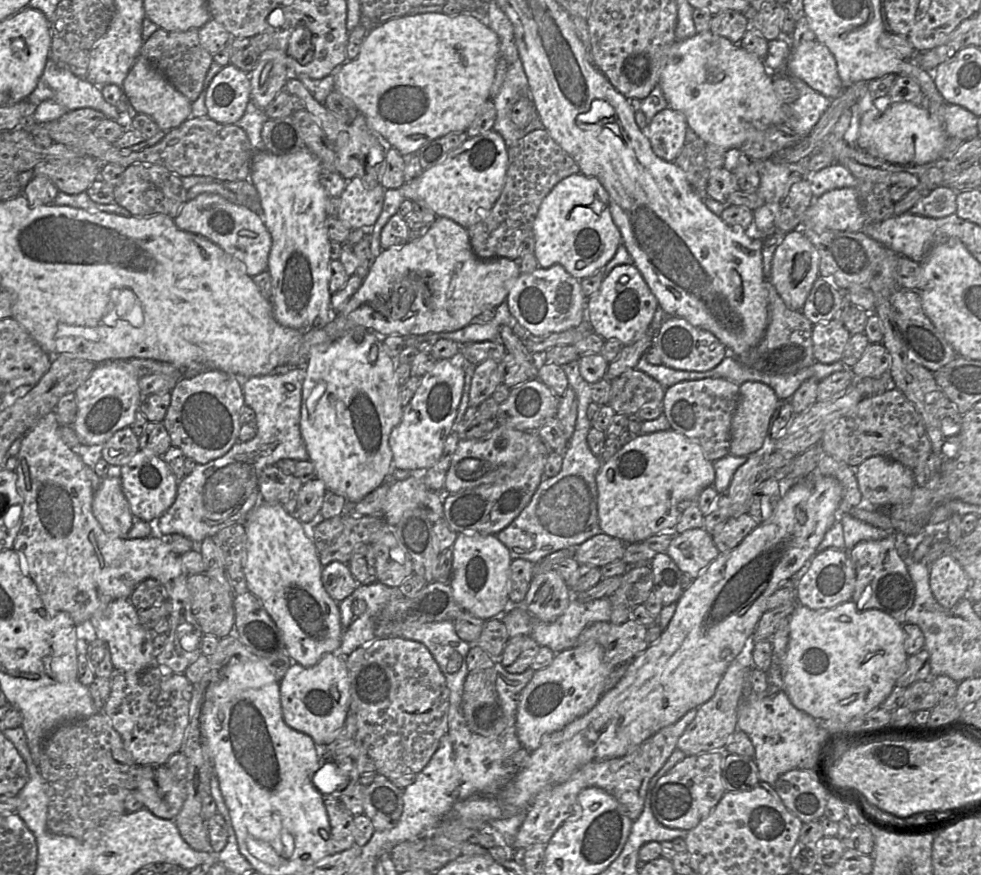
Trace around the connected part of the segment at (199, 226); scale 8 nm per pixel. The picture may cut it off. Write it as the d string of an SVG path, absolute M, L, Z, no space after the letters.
M202 193L186 201L173 220L179 229L205 237L224 252L241 261L250 277L267 270L272 244L271 235L262 216L246 206L232 203L217 194Z

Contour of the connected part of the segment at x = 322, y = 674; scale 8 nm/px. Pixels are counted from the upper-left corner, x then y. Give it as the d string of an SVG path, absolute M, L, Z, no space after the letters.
M332 652L325 654L314 666L304 667L292 662L285 676L279 681L280 701L284 722L292 729L309 735L317 745L319 756L319 746L330 744L338 730L346 720L350 706L350 681L346 666L345 657Z

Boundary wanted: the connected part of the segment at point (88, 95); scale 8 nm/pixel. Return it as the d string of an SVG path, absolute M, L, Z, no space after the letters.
M50 57L28 100L37 106L42 101L52 100L68 111L92 108L112 120L117 120L120 115L116 106L105 101L100 87L77 77L68 68L59 66Z

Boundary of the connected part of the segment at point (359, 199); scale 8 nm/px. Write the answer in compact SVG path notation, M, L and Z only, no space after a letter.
M355 177L348 180L340 196L338 219L351 230L369 230L381 214L384 202L385 188L381 184L369 187L361 178Z

